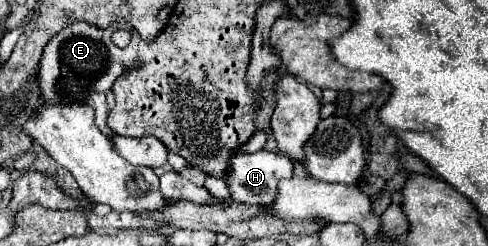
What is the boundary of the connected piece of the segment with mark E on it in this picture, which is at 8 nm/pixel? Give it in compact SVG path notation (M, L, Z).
M76 21L50 39L40 61L38 83L44 91L46 103L86 103L92 93L90 85L108 67L108 51L102 43L102 31L94 25Z

